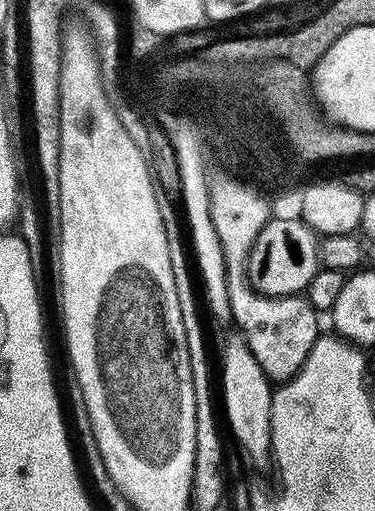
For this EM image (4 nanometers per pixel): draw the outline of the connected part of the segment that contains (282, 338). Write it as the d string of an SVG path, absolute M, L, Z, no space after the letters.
M253 290L251 297L237 297L231 300L234 324L239 324L238 332L247 340L249 351L253 351L253 359L261 365L273 383L286 383L296 377L305 367L305 359L309 351L318 343L321 336L319 330L320 314L315 312L306 296L287 297L287 303L269 303L269 297Z

